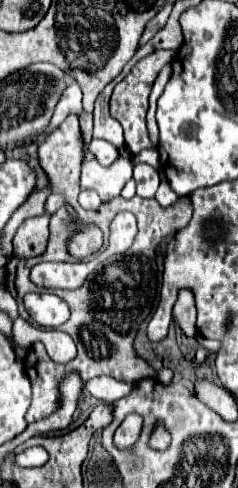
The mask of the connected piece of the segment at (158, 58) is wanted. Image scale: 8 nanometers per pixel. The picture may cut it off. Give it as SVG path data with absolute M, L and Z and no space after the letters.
M154 50L150 56L142 58L132 70L130 74L116 84L114 88L114 94L110 98L110 114L122 124L124 128L124 140L125 146L136 156L140 154L142 150L152 150L156 148L152 142L150 142L150 136L148 136L148 128L146 128L146 110L148 110L148 96L152 90L152 84L156 80L156 76L160 74L162 68L172 62L174 58L174 52L172 50Z

